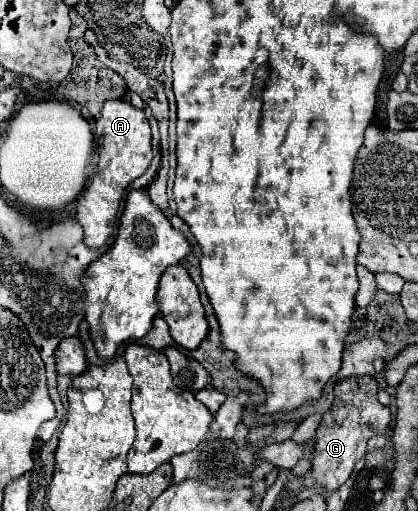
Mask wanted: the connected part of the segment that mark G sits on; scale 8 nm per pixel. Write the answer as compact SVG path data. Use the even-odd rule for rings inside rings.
M349 376L335 384L335 402L323 414L315 436L315 458L311 476L317 486L323 486L327 494L335 492L347 482L357 460L367 452L367 440L385 434L391 428L391 410L377 400L377 380L373 376Z

